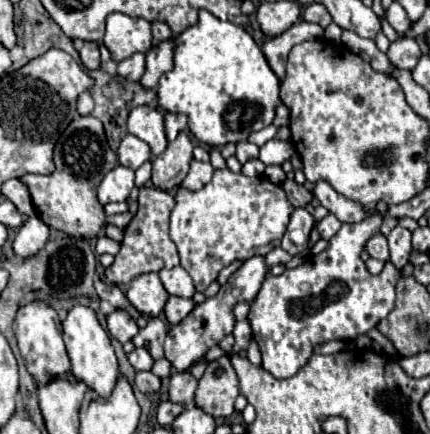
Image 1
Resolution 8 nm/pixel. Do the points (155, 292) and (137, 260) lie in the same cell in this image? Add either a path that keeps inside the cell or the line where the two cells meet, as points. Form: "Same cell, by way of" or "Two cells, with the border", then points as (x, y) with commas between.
Two cells, with the border (124, 288), (127, 288), (130, 285), (130, 282), (134, 278), (136, 278), (136, 276), (140, 276), (140, 274), (147, 274), (148, 272), (159, 273)

